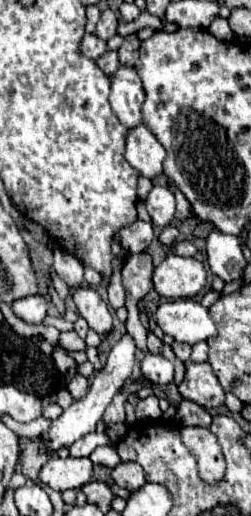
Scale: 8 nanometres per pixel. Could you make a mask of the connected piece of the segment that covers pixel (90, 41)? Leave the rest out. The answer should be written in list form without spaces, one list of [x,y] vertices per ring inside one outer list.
[[[85,34],[83,40],[81,40],[81,52],[83,52],[87,58],[97,60],[97,56],[101,56],[101,54],[107,52],[105,40],[97,38],[95,34]]]

